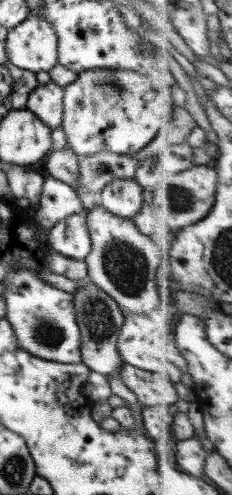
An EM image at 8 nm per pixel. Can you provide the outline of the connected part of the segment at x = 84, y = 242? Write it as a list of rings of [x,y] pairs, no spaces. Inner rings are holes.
[[[85,211],[60,221],[51,228],[48,242],[58,255],[68,259],[85,260],[91,252],[91,239]]]

